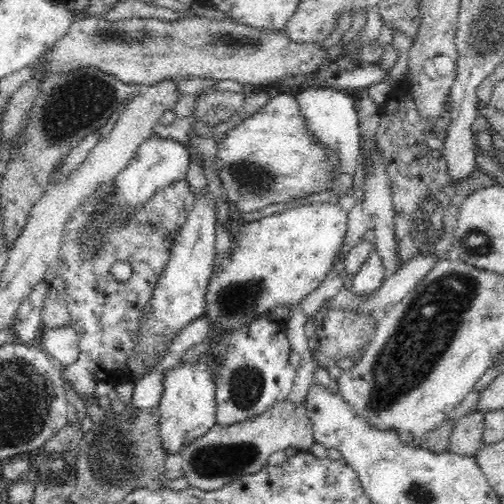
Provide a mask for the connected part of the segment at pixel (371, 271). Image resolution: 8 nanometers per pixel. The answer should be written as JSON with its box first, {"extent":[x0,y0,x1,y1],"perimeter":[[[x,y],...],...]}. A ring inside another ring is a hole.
{"extent":[351,250,389,296],"perimeter":[[[374,250],[374,252],[370,252],[368,260],[360,266],[358,272],[353,276],[351,288],[358,296],[370,296],[382,286],[384,278],[388,275],[389,273],[383,266],[382,257]]]}

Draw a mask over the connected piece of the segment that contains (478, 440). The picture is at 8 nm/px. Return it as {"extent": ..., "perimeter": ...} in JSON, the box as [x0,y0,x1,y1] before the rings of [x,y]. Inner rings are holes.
{"extent":[449,410,484,457],"perimeter":[[[476,410],[466,414],[451,431],[449,451],[459,456],[475,457],[483,445],[484,416]]]}

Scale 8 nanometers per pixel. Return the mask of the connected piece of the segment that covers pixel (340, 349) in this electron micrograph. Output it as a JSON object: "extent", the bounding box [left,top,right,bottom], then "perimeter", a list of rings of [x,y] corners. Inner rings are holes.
{"extent":[313,308,378,361],"perimeter":[[[321,308],[313,317],[316,339],[319,341],[317,350],[325,361],[337,361],[341,358],[354,356],[358,349],[369,344],[375,336],[378,320],[370,313],[349,312]]]}

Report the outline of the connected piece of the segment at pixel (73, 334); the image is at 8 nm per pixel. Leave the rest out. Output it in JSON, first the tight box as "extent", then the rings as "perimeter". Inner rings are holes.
{"extent":[40,324,79,368],"perimeter":[[[70,324],[56,328],[43,327],[42,329],[40,347],[54,362],[65,368],[78,360],[79,334]]]}

